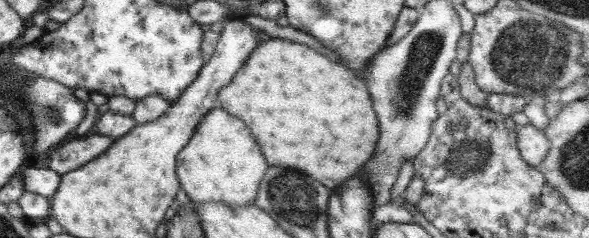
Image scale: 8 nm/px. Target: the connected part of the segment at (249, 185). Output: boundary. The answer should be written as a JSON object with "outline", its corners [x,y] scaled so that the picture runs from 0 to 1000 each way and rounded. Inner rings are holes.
{"outline":[[[372,445],[346,475],[329,542],[329,567],[302,639],[299,668],[306,782],[329,849],[374,849],[389,866],[430,853],[452,714],[455,689],[441,639],[441,613],[424,580],[421,538]]]}

